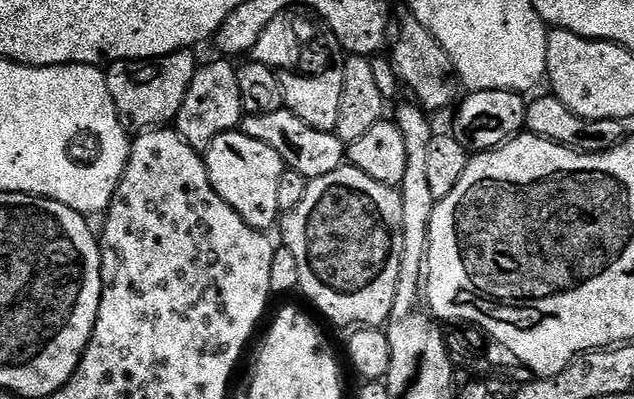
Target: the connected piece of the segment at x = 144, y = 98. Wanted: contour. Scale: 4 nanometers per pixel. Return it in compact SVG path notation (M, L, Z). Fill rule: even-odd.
M179 52L145 62L115 62L105 71L112 104L116 104L118 119L128 132L145 132L166 128L177 119L180 104L188 96L188 84L196 69L193 53Z

